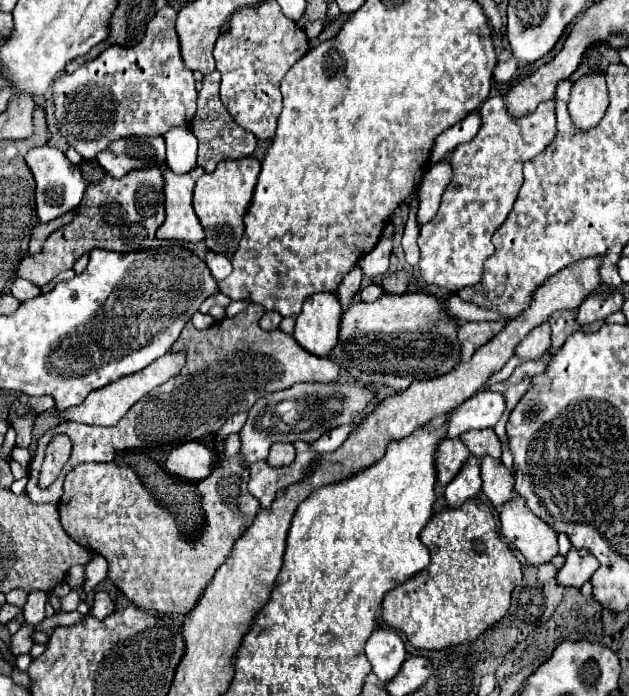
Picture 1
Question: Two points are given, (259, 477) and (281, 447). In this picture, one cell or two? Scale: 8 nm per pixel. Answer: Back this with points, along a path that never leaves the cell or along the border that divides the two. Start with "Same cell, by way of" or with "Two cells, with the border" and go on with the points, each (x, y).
Two cells, with the border (267, 460), (268, 464), (270, 466), (273, 466), (274, 468), (288, 466), (288, 464), (291, 464), (295, 460), (296, 450)

